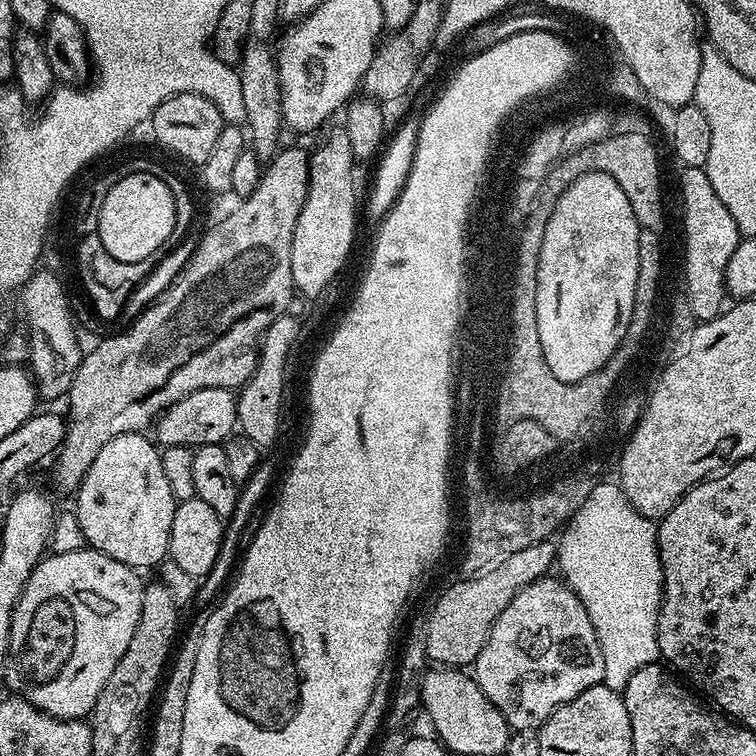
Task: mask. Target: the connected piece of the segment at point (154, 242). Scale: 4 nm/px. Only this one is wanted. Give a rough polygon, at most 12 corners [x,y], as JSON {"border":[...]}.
{"border":[[162,176],[110,187],[96,231],[118,262],[152,260],[173,239]]}

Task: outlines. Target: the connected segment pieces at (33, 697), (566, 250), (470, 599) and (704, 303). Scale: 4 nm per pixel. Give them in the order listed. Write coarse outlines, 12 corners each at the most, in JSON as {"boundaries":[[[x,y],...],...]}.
{"boundaries":[[[45,555],[2,680],[84,720],[142,614],[137,569]],[[588,171],[545,230],[546,350],[584,376],[632,304],[622,186]],[[557,545],[457,579],[426,619],[436,666],[474,665],[502,610],[547,577]],[[684,168],[684,292],[697,321],[725,307],[742,233],[704,168]]]}

